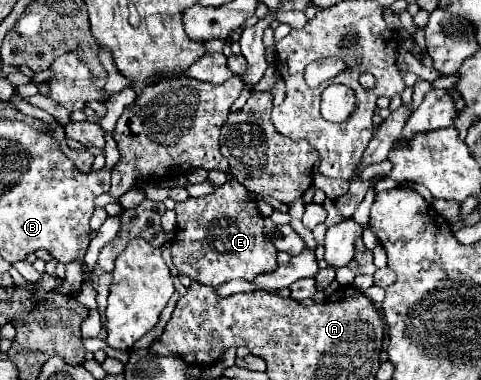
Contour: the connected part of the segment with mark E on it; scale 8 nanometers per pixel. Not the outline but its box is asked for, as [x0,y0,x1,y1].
[171,180,277,286]

